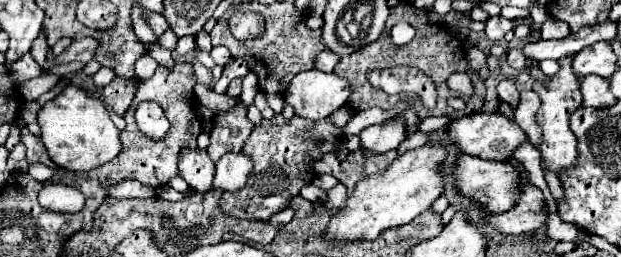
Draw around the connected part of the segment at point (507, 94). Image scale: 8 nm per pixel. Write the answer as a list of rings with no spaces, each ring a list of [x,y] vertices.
[[[502,79],[500,85],[496,87],[496,93],[498,93],[498,97],[500,97],[504,103],[508,103],[512,109],[518,107],[518,103],[520,103],[520,93],[518,93],[514,81]]]

